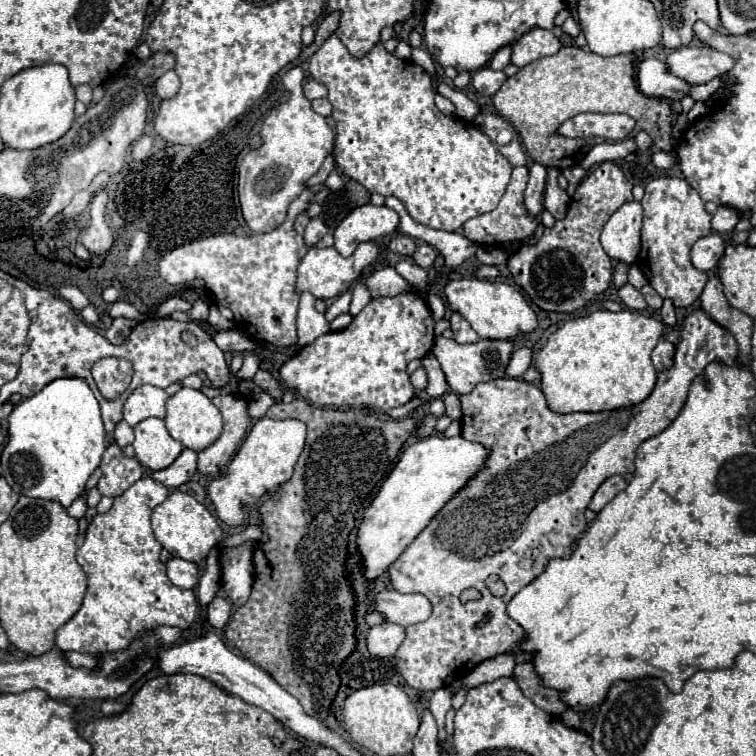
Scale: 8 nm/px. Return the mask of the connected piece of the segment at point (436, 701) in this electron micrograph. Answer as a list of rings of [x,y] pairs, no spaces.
[[[438,688],[432,698],[430,698],[430,710],[438,722],[438,744],[442,746],[444,740],[446,740],[446,730],[444,730],[444,718],[446,718],[446,712],[450,710],[452,706],[452,692],[450,688]]]

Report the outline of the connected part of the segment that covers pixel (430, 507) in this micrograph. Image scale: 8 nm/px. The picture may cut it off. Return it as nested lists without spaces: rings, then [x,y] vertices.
[[[428,436],[404,448],[396,468],[366,508],[358,532],[358,548],[368,580],[378,578],[396,562],[404,548],[430,524],[432,516],[436,516],[436,512],[440,512],[440,508],[452,500],[480,468],[484,468],[488,456],[490,448],[480,442],[464,440],[464,436]]]

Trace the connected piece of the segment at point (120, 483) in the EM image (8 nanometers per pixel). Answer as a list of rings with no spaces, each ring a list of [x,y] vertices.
[[[118,446],[106,448],[100,470],[102,470],[102,478],[98,482],[98,490],[102,496],[110,496],[110,498],[120,496],[146,472],[146,468],[136,458],[128,458]]]

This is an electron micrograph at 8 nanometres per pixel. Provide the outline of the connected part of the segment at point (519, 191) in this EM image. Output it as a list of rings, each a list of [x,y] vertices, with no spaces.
[[[520,166],[512,170],[512,178],[510,184],[506,188],[506,194],[502,196],[500,204],[486,214],[474,216],[464,224],[464,236],[470,238],[476,244],[484,244],[484,246],[496,246],[496,244],[504,244],[504,242],[512,242],[512,240],[524,240],[528,236],[534,234],[538,222],[536,218],[526,214],[526,206],[524,206],[524,190],[526,190],[526,182],[528,182],[528,168]]]

